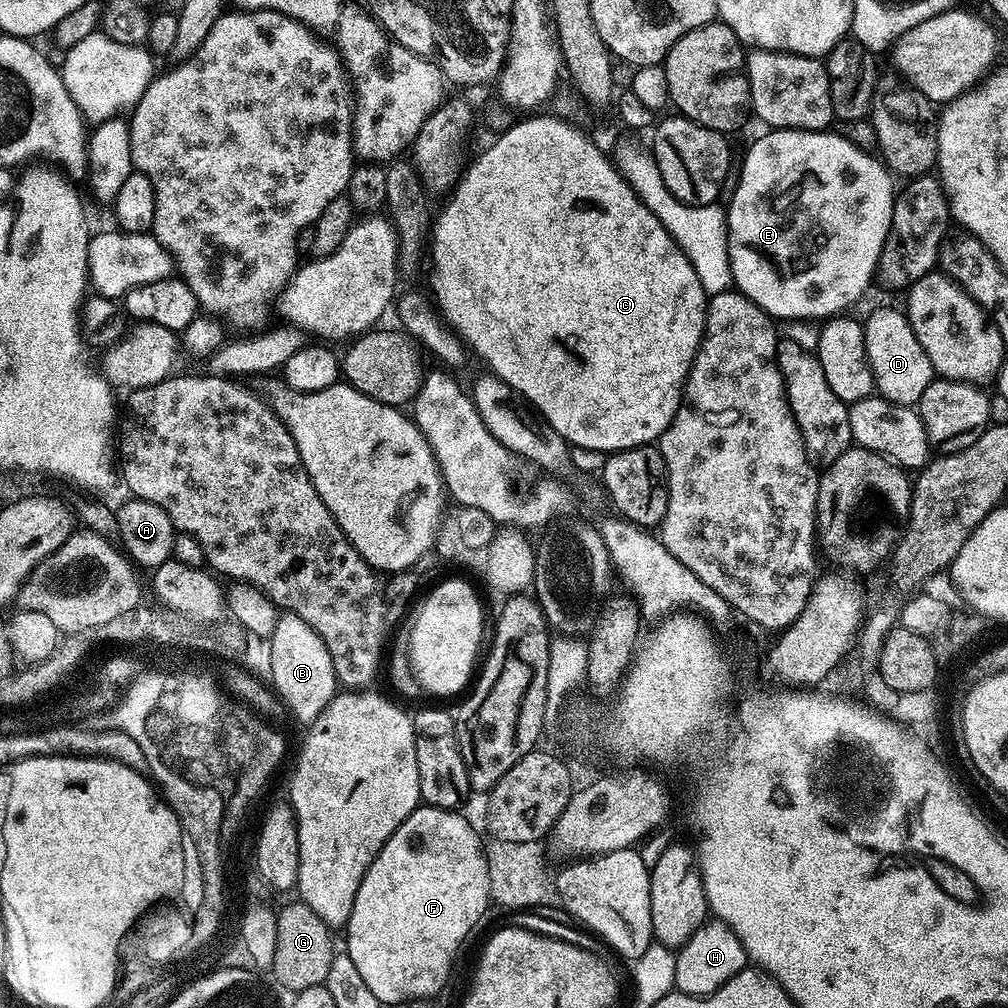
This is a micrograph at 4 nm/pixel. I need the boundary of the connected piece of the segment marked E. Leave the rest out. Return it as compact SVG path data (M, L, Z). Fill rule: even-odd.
M777 128L775 130L765 131L765 136L760 136L748 148L748 153L744 156L744 161L739 161L738 172L740 168L740 177L736 180L736 189L732 192L732 201L726 204L726 211L728 214L728 257L730 258L730 270L732 271L733 285L745 296L750 298L758 305L762 311L767 312L769 316L775 318L777 321L814 321L820 322L825 318L831 318L837 314L843 313L864 291L868 288L868 283L873 283L876 274L876 263L882 254L882 246L886 242L886 234L890 234L890 222L892 221L892 211L896 205L897 193L892 192L892 180L894 181L893 173L889 172L887 167L873 153L863 152L858 146L852 145L846 138L837 135L835 131L825 130L823 132L807 132L806 130L798 130L797 128Z

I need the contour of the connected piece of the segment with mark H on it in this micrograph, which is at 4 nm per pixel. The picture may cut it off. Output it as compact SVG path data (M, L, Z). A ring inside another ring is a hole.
M709 918L704 925L687 940L676 952L674 966L675 991L685 992L688 996L709 996L714 994L734 974L749 967L750 961L738 934L730 930L718 919Z

